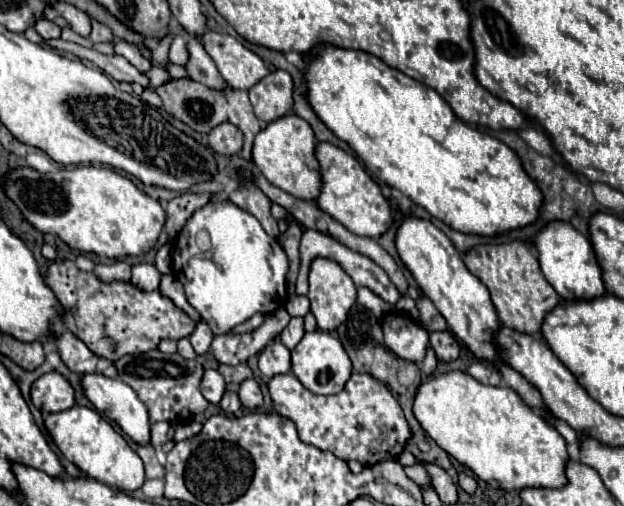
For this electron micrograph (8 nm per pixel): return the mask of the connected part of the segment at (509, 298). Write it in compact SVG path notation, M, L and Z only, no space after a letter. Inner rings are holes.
M522 241L502 245L478 245L464 255L464 263L472 275L476 275L490 291L492 303L504 327L526 335L540 335L546 315L562 305L562 297L546 281L540 271L538 259Z

